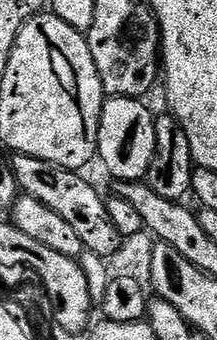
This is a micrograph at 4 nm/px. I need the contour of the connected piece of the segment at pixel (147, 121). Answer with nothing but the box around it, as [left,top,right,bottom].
[98,97,156,181]

